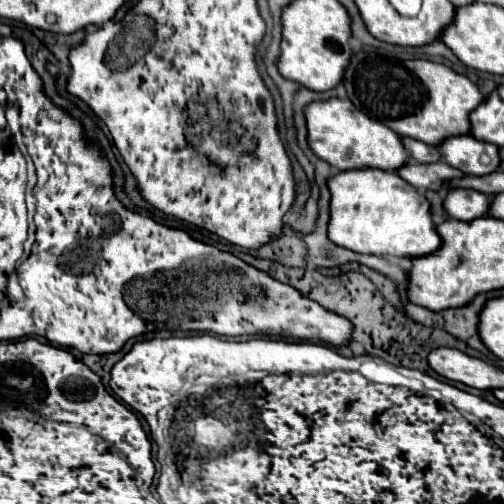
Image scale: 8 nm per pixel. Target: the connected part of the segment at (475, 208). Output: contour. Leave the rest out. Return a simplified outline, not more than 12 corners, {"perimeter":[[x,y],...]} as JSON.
{"perimeter":[[449,188],[443,208],[469,222],[487,214],[489,196]]}

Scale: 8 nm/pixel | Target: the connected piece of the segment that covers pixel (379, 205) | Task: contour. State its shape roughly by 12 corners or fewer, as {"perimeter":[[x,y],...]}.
{"perimeter":[[379,168],[327,178],[329,240],[419,258],[441,238],[429,202]]}

